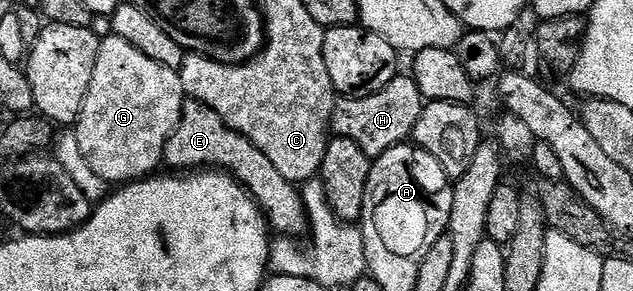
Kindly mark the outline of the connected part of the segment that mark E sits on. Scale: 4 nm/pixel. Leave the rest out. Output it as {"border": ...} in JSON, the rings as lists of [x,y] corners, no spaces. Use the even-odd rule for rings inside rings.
{"border":[[[188,99],[183,106],[183,116],[179,119],[179,124],[175,127],[175,133],[167,139],[167,145],[163,151],[163,164],[171,167],[171,170],[222,170],[224,173],[230,174],[235,172],[235,176],[240,180],[242,187],[250,193],[251,199],[261,209],[262,215],[265,217],[266,223],[272,229],[279,231],[278,235],[283,238],[299,238],[299,235],[306,233],[309,228],[306,206],[303,204],[303,197],[300,189],[294,183],[287,181],[273,168],[273,163],[265,158],[265,154],[261,152],[249,140],[231,129],[223,119],[215,113],[211,108],[207,108],[203,104],[199,104],[196,100]]]}

